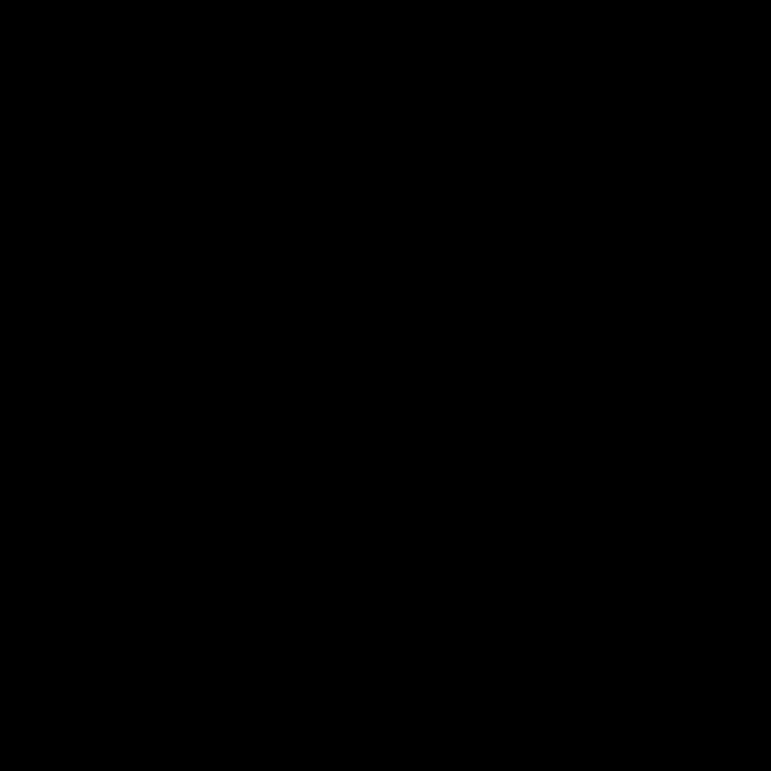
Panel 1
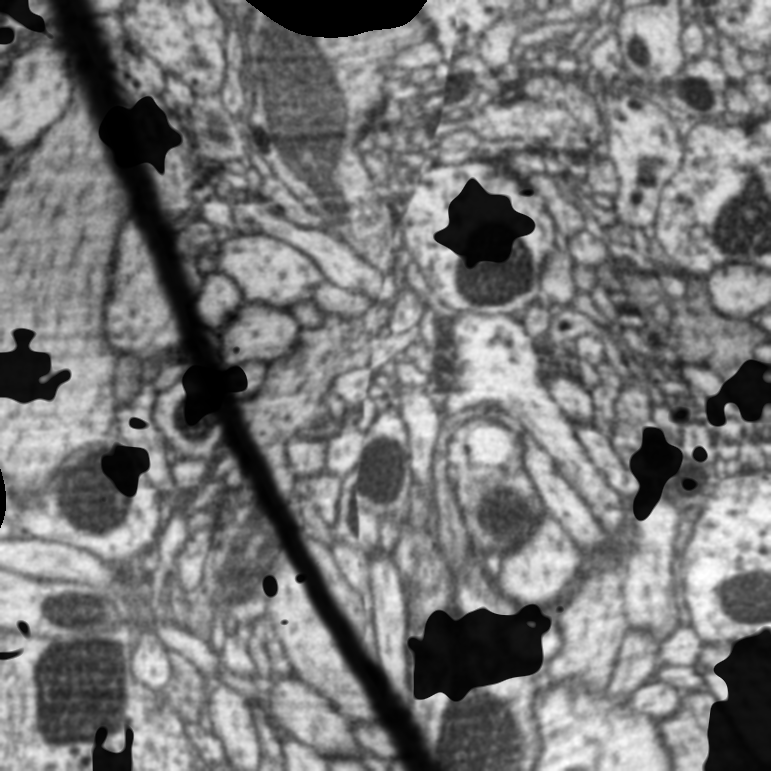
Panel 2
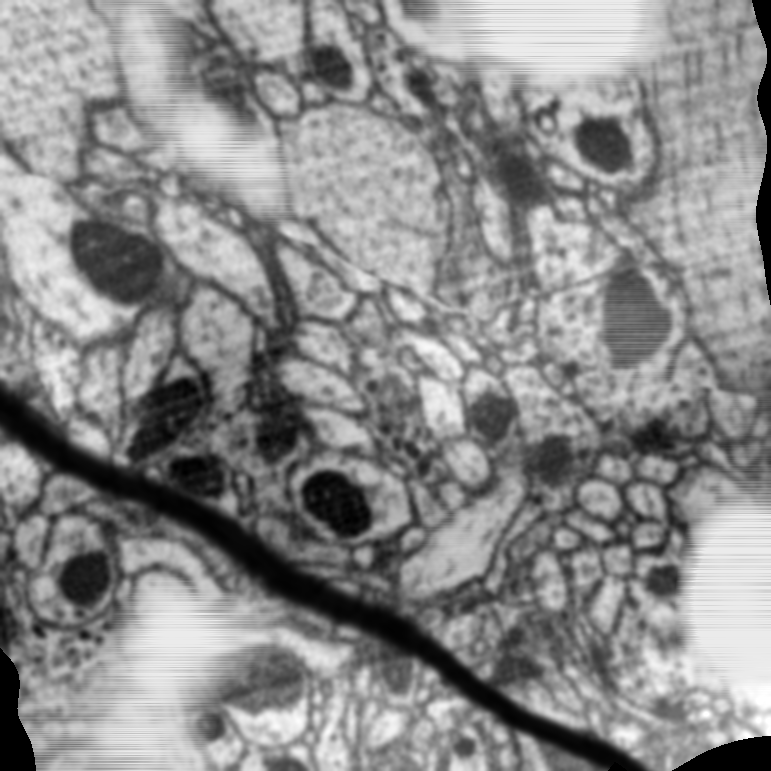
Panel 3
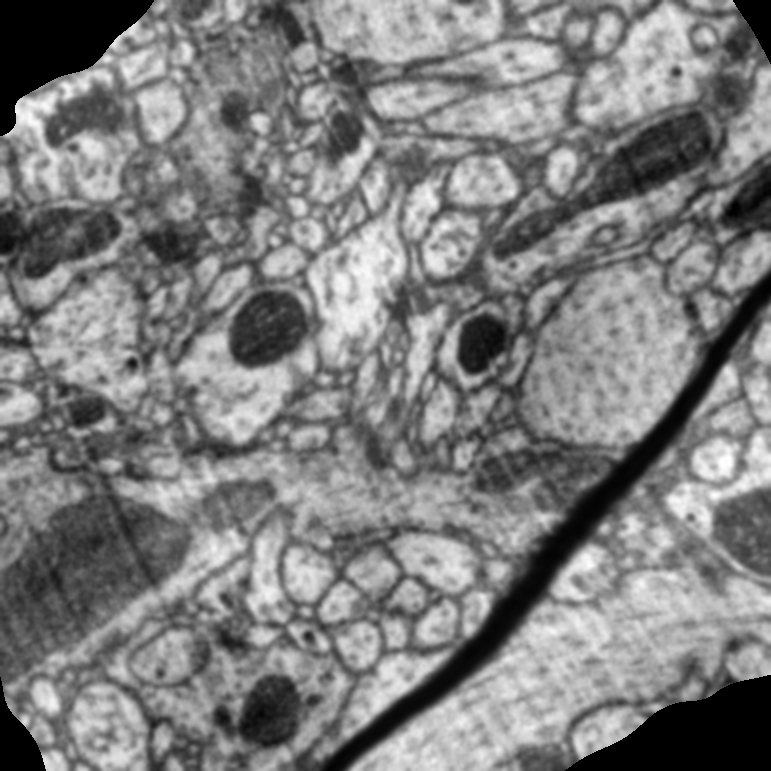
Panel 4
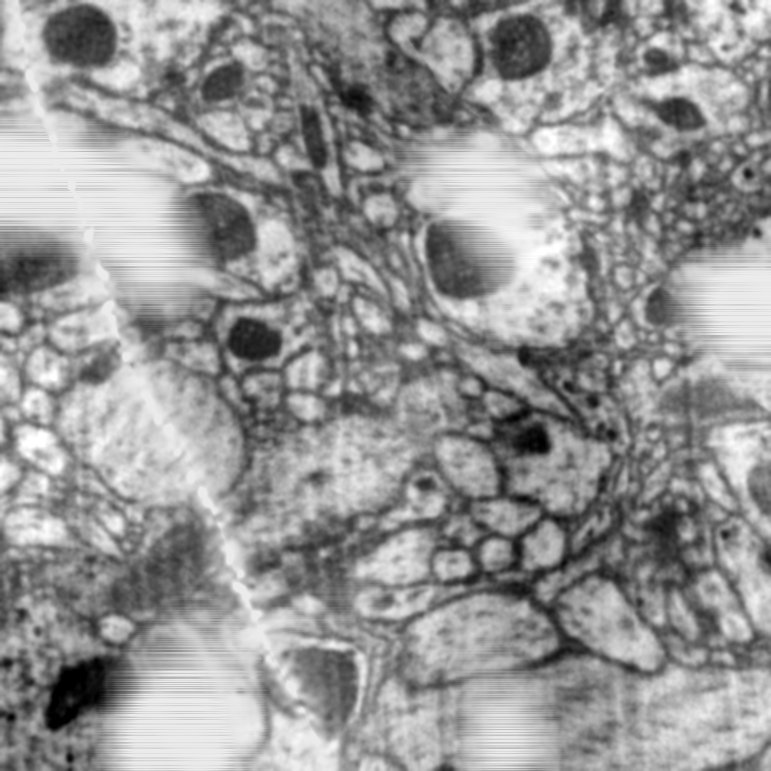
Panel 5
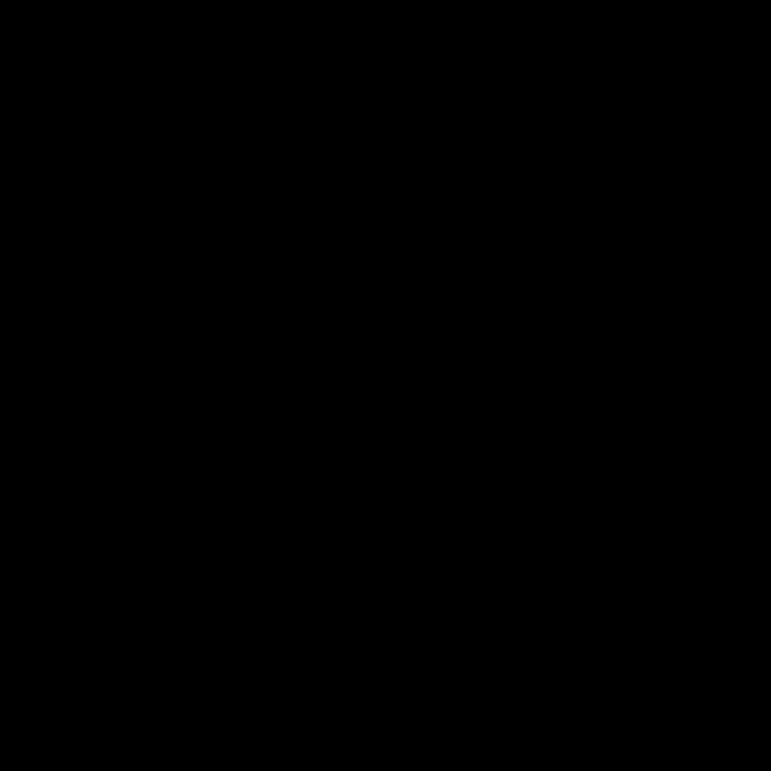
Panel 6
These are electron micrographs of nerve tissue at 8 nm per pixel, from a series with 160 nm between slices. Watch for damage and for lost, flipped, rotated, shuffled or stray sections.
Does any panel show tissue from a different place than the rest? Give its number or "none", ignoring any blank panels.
none

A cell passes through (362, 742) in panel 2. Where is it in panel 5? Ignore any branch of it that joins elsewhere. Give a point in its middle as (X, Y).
(39, 406)

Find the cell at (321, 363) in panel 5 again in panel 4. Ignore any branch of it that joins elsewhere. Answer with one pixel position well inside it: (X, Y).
(437, 415)

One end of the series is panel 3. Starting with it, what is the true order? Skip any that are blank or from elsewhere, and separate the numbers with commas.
3, 4, 2, 5

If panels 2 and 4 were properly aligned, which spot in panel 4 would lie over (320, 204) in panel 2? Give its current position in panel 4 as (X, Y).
(210, 533)

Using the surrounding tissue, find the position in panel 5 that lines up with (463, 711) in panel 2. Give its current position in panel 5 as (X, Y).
(70, 265)

